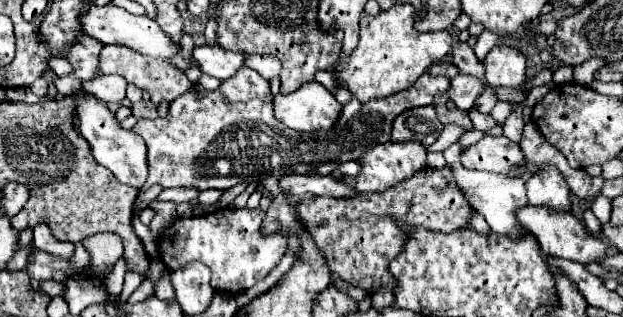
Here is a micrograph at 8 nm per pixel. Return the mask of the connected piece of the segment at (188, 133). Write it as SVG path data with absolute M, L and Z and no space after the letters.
M240 68L232 78L222 82L222 86L214 92L206 92L202 86L192 86L186 94L176 98L170 106L170 118L162 120L138 120L132 128L134 134L142 136L146 146L148 146L148 182L144 184L142 190L150 188L152 184L160 184L162 188L178 188L178 186L188 186L196 190L226 190L236 184L254 184L264 180L266 176L282 178L286 174L304 174L306 166L320 166L328 162L348 162L354 158L362 158L368 150L372 150L378 144L384 144L390 140L390 128L394 118L416 106L428 106L432 104L436 94L444 94L450 88L450 78L438 76L432 78L428 74L422 74L418 82L410 90L402 90L400 94L392 94L390 98L372 98L368 104L362 104L360 100L348 102L342 112L338 122L326 132L296 132L288 130L286 126L280 126L272 114L272 92L268 80L264 80L256 70L252 68Z

